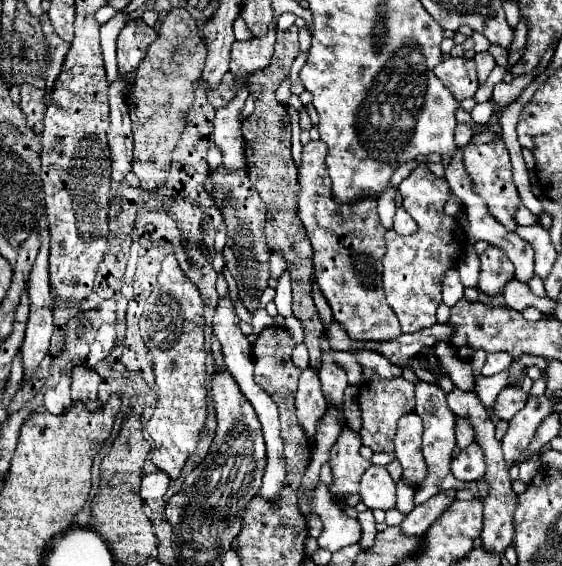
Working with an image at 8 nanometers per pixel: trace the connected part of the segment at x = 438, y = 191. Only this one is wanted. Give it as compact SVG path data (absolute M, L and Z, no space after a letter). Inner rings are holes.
M418 164L408 178L400 182L398 192L402 194L402 208L418 222L420 230L412 236L387 230L386 254L382 258L382 286L388 304L400 320L402 332L418 332L436 324L436 306L442 300L440 278L448 268L458 264L458 258L466 248L466 234L454 218L442 212L444 202L450 198L448 182L444 178L436 178L426 164Z

